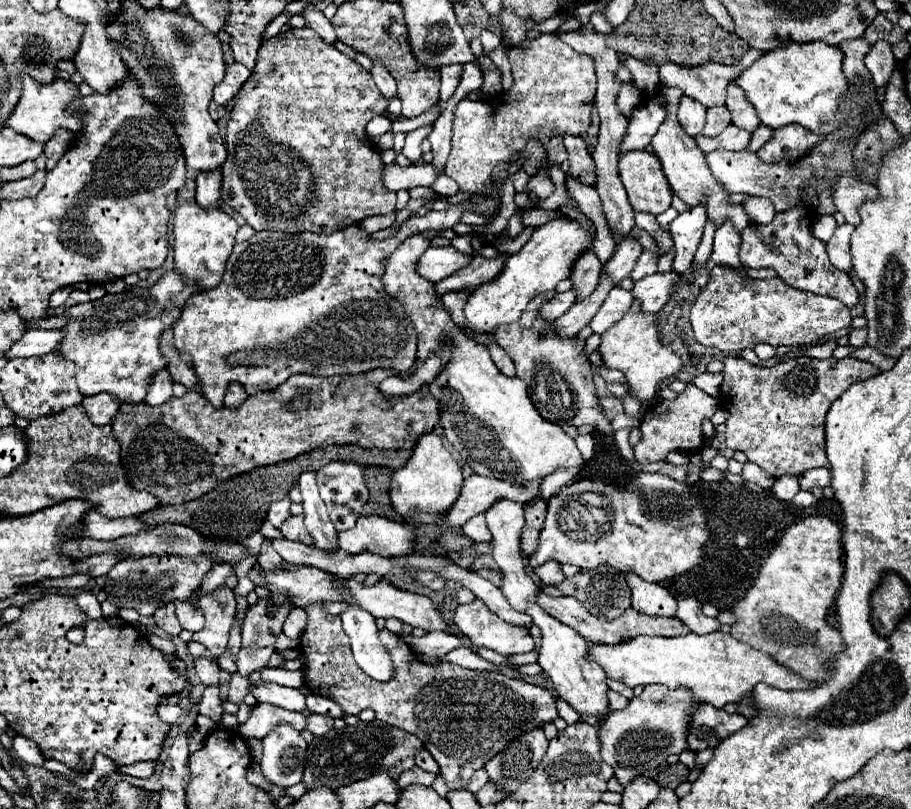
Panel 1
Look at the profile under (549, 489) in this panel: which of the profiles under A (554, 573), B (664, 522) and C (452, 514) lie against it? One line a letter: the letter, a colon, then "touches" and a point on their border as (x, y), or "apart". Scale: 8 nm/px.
A: apart
B: touches (561, 489)
C: touches (535, 495)

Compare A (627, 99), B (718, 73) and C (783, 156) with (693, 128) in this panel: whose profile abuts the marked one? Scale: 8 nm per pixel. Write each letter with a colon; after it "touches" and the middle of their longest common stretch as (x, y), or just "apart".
A: apart
B: touches (695, 100)
C: apart

